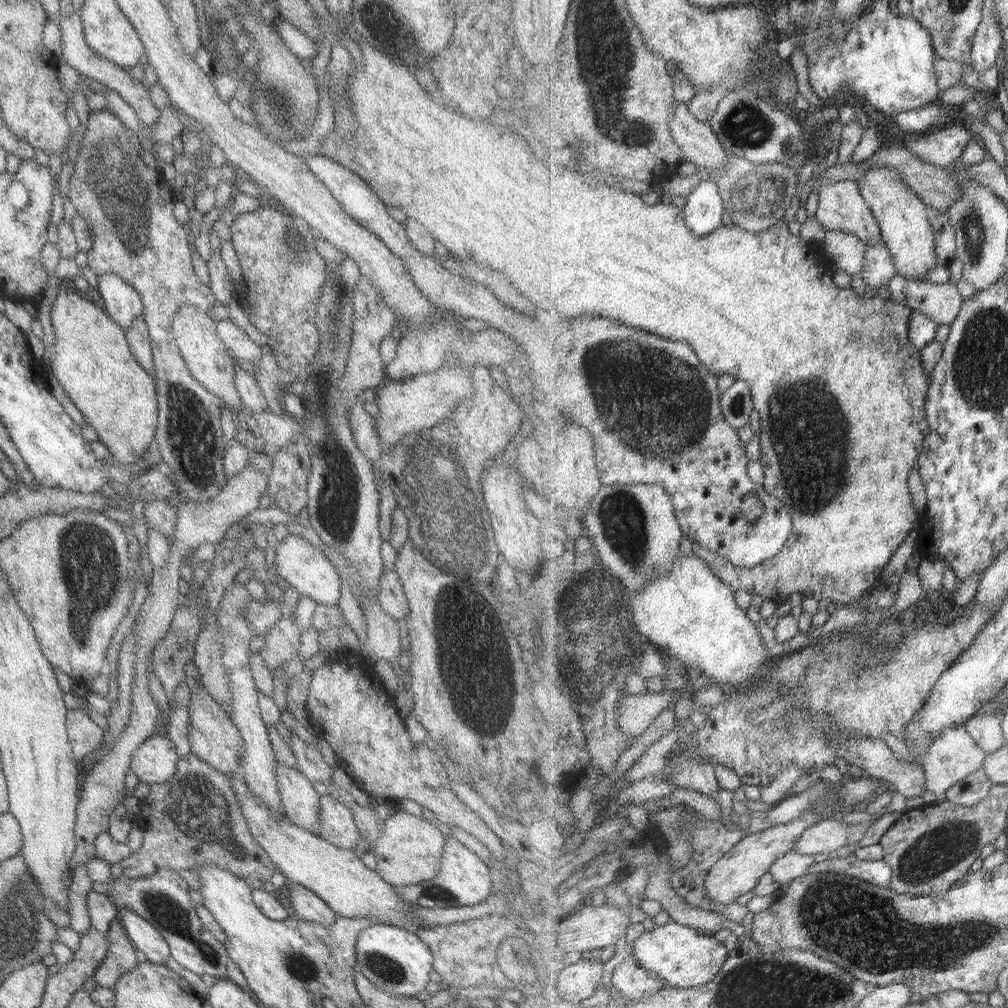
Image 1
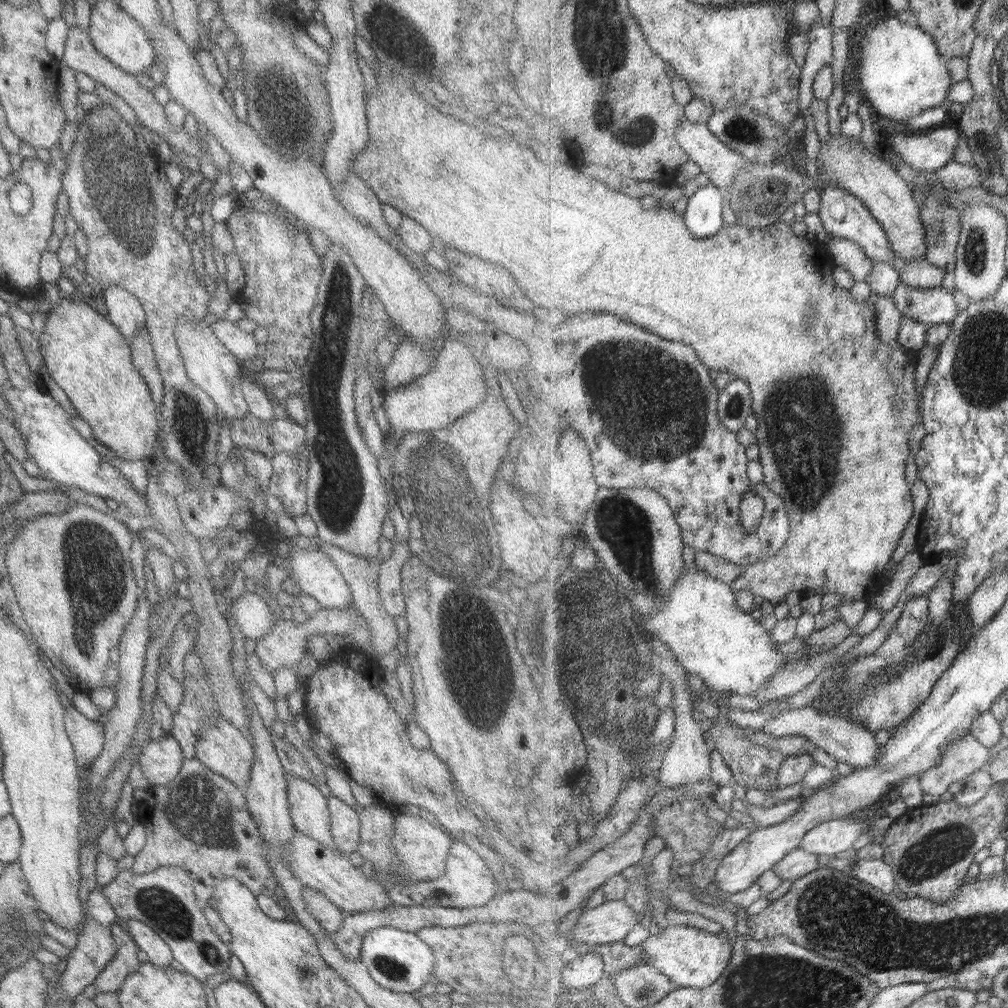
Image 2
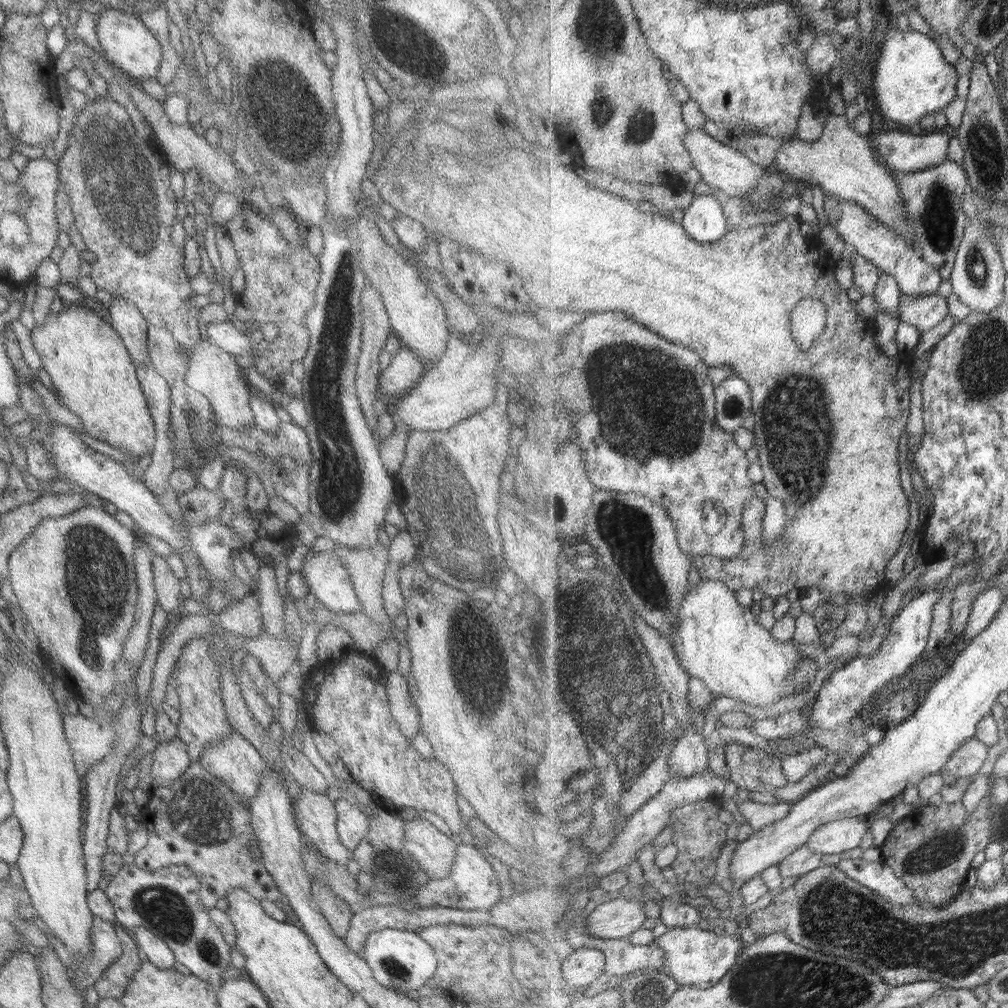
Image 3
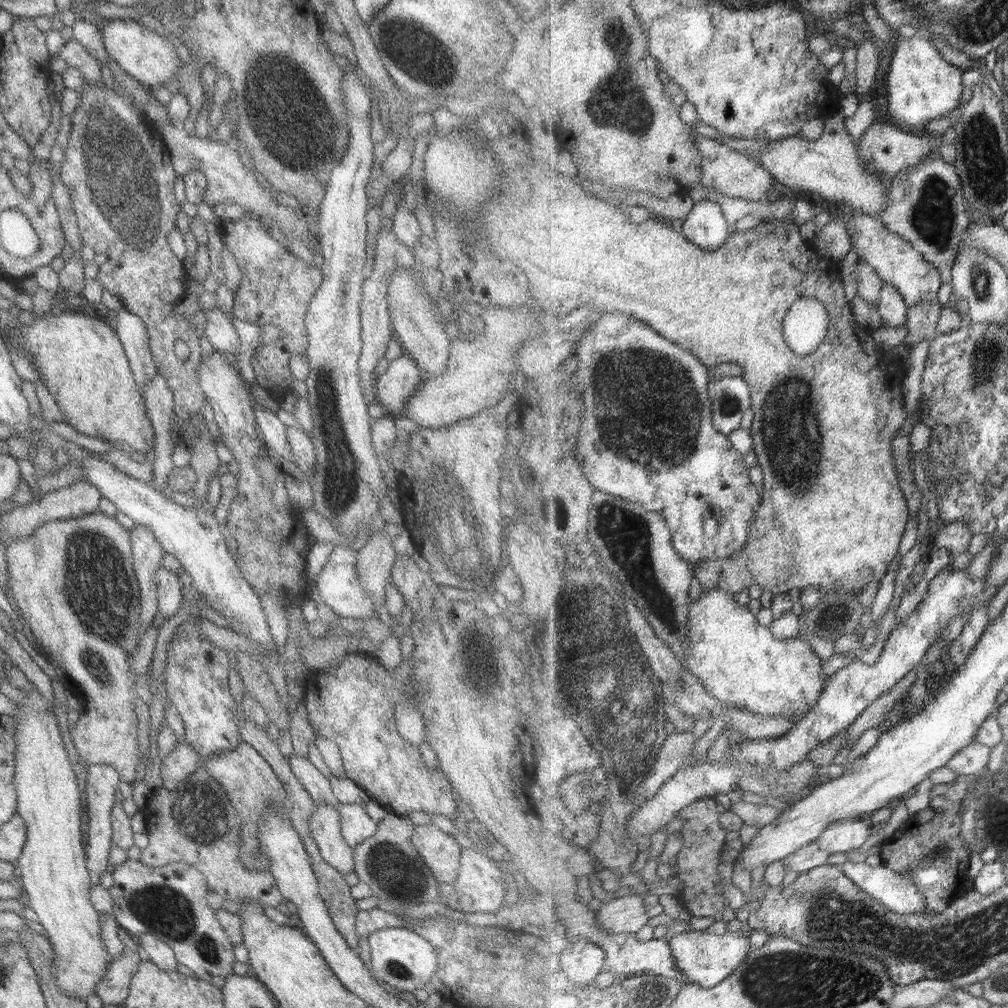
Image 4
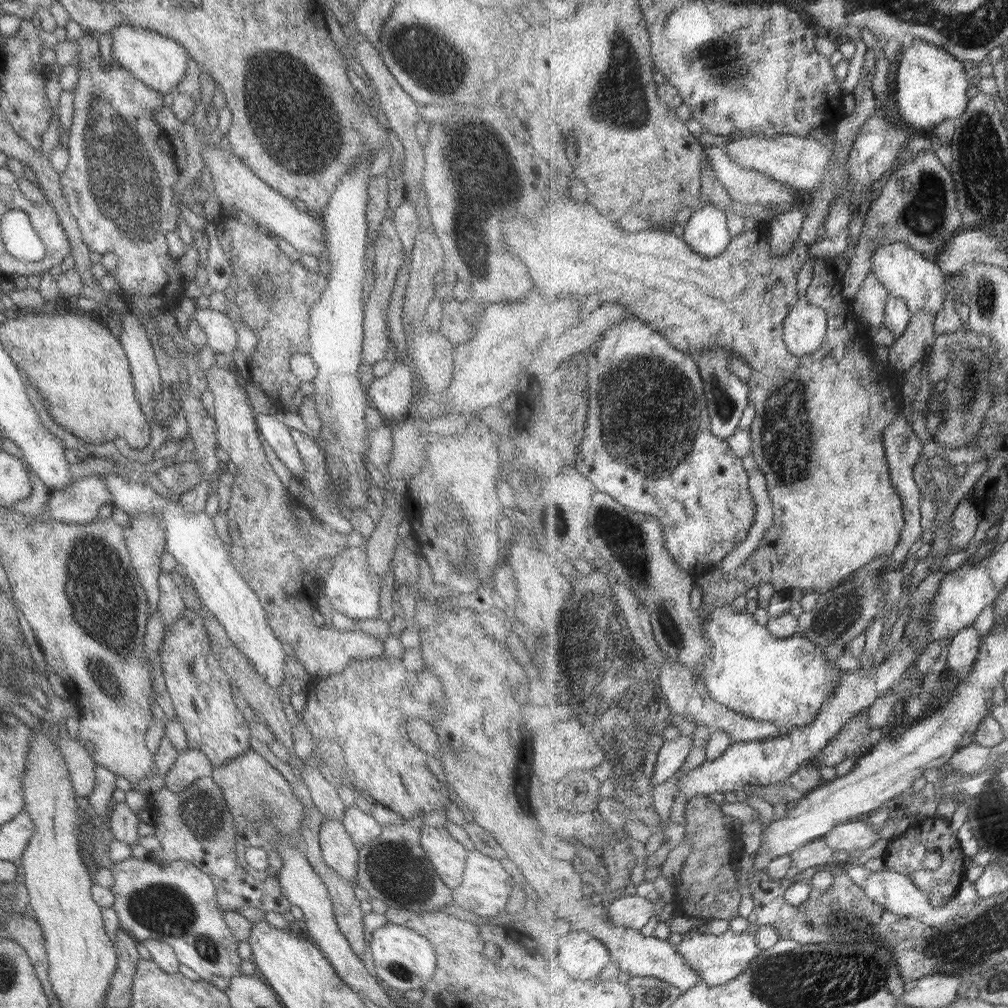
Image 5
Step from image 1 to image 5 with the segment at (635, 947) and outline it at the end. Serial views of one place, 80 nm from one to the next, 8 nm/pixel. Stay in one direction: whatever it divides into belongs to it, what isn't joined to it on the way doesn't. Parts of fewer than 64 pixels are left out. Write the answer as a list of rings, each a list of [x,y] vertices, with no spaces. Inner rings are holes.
[[[731,929],[721,936],[687,931],[682,935],[682,940],[677,946],[689,966],[692,966],[698,975],[701,975],[703,981],[714,987],[727,984],[741,976],[763,951],[759,948],[755,935],[736,933]]]

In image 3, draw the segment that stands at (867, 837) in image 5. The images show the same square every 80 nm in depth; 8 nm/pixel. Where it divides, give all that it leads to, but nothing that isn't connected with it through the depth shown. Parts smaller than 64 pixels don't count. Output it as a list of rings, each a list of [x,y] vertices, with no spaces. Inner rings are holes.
[[[864,817],[834,820],[820,826],[807,845],[822,855],[839,853],[846,855],[848,850],[861,846],[867,830],[869,825]]]

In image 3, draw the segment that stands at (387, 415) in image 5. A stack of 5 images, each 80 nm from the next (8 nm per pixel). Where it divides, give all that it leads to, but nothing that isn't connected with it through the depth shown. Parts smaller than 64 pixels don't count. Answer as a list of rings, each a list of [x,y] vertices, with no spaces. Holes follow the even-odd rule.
[[[400,346],[390,355],[389,364],[378,374],[378,392],[392,404],[407,390],[411,390],[423,374],[423,365],[408,348]]]

